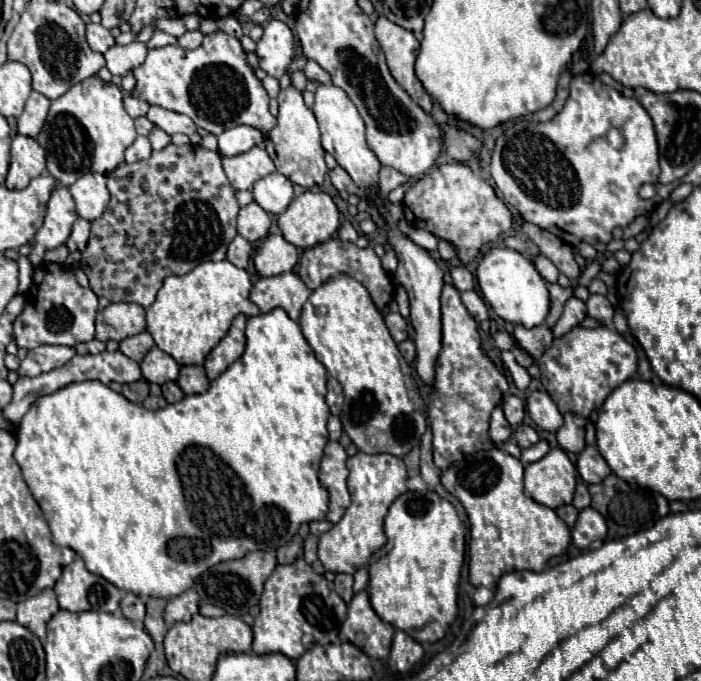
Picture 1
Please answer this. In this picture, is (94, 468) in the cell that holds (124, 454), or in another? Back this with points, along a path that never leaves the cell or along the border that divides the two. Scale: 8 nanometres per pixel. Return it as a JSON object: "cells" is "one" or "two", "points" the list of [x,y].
{"cells":"one","points":[[116,449]]}

